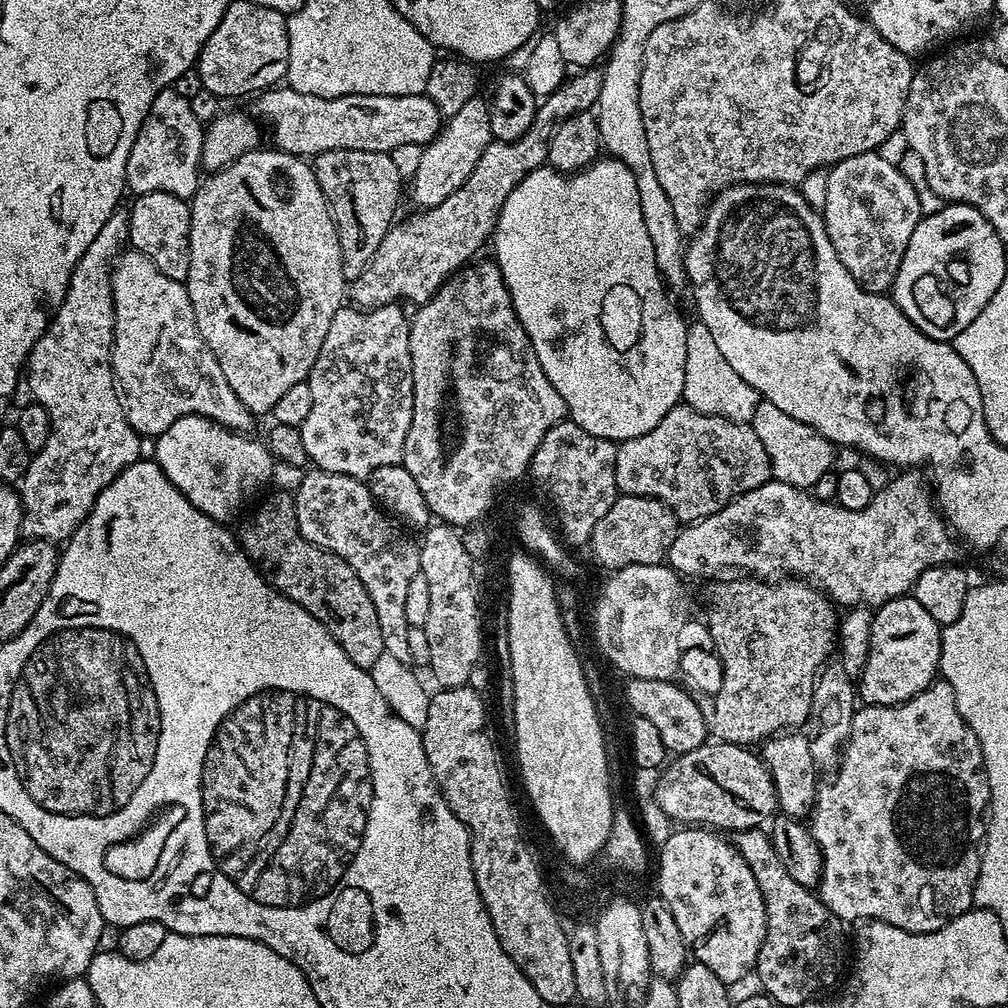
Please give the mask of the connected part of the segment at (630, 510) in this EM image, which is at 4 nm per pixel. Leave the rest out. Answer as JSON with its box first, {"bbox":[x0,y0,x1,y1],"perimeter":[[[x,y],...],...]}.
{"bbox":[590,495,678,570],"perimeter":[[[617,495],[614,506],[606,510],[602,518],[598,518],[598,526],[594,526],[594,534],[590,541],[592,556],[607,570],[638,566],[639,564],[658,564],[667,557],[670,546],[674,542],[678,531],[676,515],[663,502],[655,500],[653,496]]]}

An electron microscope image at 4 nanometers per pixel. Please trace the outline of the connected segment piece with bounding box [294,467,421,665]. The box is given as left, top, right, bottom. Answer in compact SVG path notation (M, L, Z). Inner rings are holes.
M318 467L305 471L300 480L300 485L294 491L296 502L296 517L298 518L298 530L306 542L310 542L319 548L325 548L327 552L333 552L338 558L342 558L358 574L366 594L370 594L370 602L374 602L374 610L378 613L378 627L382 633L382 646L385 652L389 652L398 662L411 665L410 658L410 622L406 622L406 593L414 574L420 572L421 545L415 544L407 531L399 532L397 525L386 515L383 508L377 504L363 479L354 476L343 476L327 472Z

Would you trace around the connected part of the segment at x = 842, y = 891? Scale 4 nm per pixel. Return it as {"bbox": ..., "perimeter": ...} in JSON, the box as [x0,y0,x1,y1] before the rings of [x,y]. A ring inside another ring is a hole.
{"bbox":[810,678,990,932],"perimeter":[[[943,678],[937,679],[926,690],[922,690],[905,704],[870,704],[857,707],[848,741],[844,743],[840,763],[835,769],[832,784],[821,783],[816,790],[816,801],[810,813],[812,837],[822,850],[824,865],[818,885],[820,901],[829,908],[837,918],[845,922],[863,922],[881,920],[890,926],[898,926],[907,932],[933,932],[946,926],[956,916],[973,907],[974,886],[978,882],[980,853],[984,847],[986,831],[986,813],[990,807],[988,799],[988,779],[984,773],[982,746],[966,726],[962,714],[958,714],[958,702],[954,702],[954,690]]]}

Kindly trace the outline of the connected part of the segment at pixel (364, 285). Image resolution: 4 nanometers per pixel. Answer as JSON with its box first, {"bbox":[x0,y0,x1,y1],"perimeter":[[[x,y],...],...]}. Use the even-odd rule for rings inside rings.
{"bbox":[350,69,601,308],"perimeter":[[[583,69],[564,81],[553,93],[543,97],[537,105],[534,122],[522,138],[515,142],[493,139],[474,172],[450,198],[438,202],[438,206],[417,211],[409,220],[393,223],[392,229],[382,238],[370,266],[357,280],[351,281],[350,300],[358,308],[377,308],[387,304],[409,300],[412,306],[427,302],[447,280],[469,263],[468,260],[484,243],[489,243],[496,230],[496,219],[500,217],[506,198],[522,178],[534,170],[545,167],[549,156],[550,140],[556,125],[568,120],[576,113],[593,109],[601,94],[599,69]]]}

